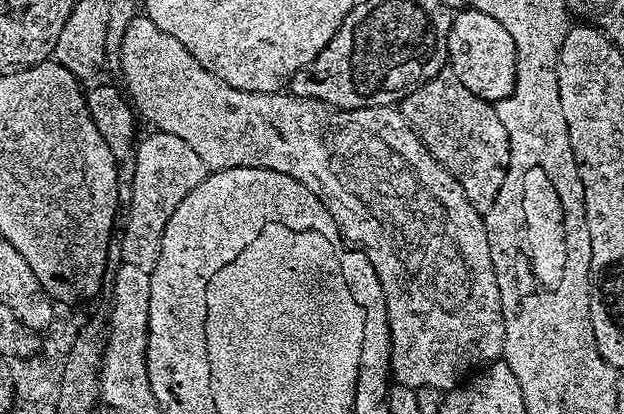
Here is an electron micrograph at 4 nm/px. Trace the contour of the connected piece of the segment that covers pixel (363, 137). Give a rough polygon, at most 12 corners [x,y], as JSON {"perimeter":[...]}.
{"perimeter":[[123,70],[212,171],[293,176],[377,272],[400,386],[503,357],[489,236],[395,106]]}

